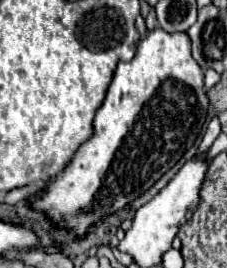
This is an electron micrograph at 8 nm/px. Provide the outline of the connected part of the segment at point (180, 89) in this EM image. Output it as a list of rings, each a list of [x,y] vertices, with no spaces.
[[[161,27],[149,31],[147,37],[141,39],[137,55],[131,61],[117,65],[105,101],[95,113],[93,135],[77,149],[75,157],[61,173],[43,183],[41,191],[27,201],[27,205],[37,213],[45,213],[53,231],[85,239],[97,223],[125,209],[193,147],[205,125],[207,111],[209,99],[203,89],[203,71],[191,57],[191,41],[187,33],[165,33]]]

